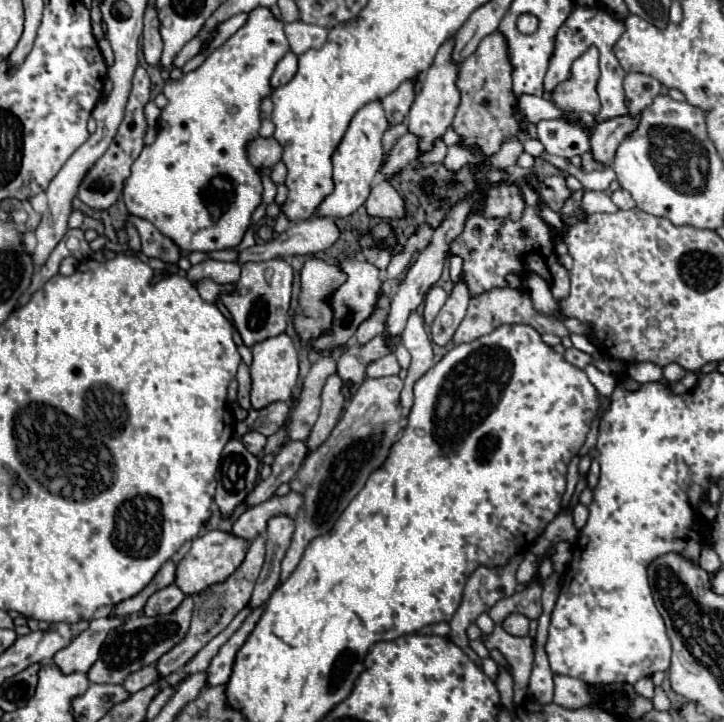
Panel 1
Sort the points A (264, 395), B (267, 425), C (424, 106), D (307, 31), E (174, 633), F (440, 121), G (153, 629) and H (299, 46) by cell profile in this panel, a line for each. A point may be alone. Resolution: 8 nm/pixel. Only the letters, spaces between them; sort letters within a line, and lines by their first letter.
A
B
C F
D H
E G

